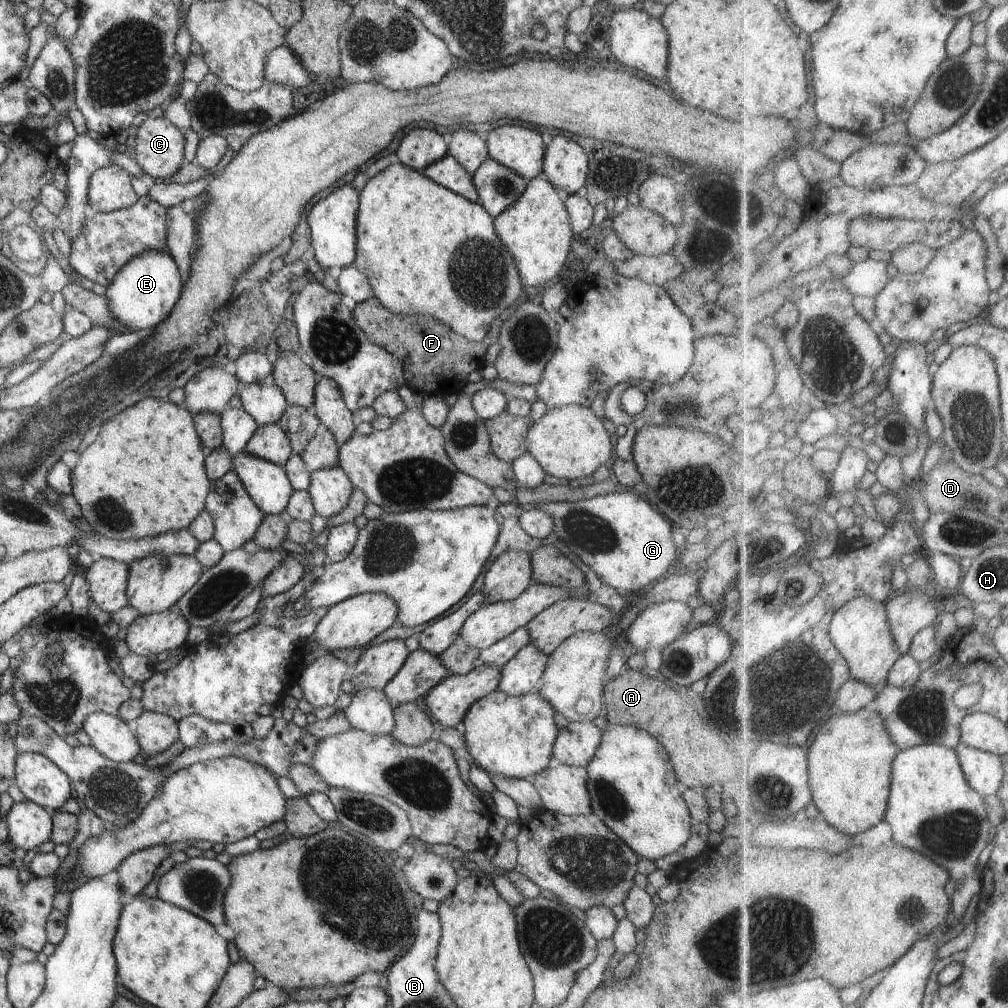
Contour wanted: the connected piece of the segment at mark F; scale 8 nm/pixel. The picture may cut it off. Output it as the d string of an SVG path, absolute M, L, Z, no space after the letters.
M376 297L357 303L351 312L356 324L372 344L381 346L401 360L405 382L410 388L423 395L437 394L444 397L462 393L469 383L468 374L480 371L485 366L487 348L499 340L499 330L505 317L500 316L494 320L484 340L472 342L429 316L390 312Z

